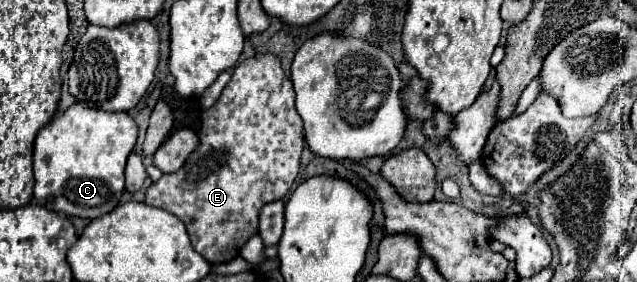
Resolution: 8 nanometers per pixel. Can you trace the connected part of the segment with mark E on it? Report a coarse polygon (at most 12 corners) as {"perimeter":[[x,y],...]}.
{"perimeter":[[279,57],[241,61],[145,203],[217,265],[305,147]]}

